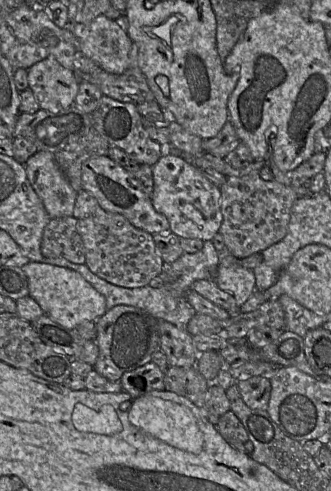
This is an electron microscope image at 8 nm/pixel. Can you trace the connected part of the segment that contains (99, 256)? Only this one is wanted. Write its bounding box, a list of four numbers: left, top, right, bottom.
[72,192,165,288]

